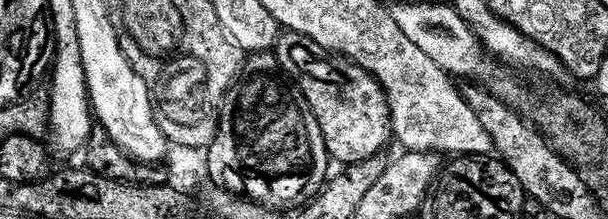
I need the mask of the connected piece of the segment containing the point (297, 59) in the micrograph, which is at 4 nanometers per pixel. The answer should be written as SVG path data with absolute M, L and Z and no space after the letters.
M292 30L280 33L273 53L287 77L305 96L317 120L317 128L321 128L328 159L335 161L336 158L339 164L363 161L380 153L383 145L392 141L387 93L365 68Z

